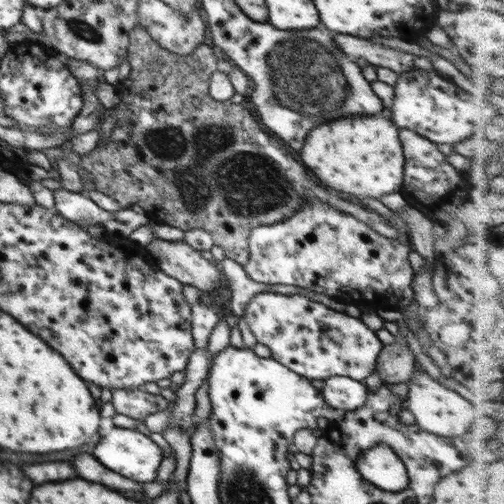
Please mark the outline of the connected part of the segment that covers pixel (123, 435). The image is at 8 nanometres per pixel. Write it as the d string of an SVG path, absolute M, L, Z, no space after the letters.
M113 427L110 433L102 436L102 440L98 442L94 456L100 464L104 464L106 468L118 472L126 478L146 483L155 480L158 469L160 468L164 457L162 448L153 442L150 437L144 435L137 429L128 429L122 427Z

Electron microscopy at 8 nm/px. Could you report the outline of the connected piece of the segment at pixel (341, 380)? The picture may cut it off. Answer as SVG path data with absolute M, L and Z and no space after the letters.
M331 376L323 382L321 394L327 406L333 409L353 411L366 402L368 387L364 382L347 376Z

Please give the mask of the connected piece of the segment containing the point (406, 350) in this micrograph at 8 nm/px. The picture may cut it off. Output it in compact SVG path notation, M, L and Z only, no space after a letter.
M398 337L395 343L383 345L376 371L383 382L407 382L415 372L416 360L410 347Z

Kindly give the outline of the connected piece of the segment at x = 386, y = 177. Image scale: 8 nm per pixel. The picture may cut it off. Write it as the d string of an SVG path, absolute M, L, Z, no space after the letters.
M354 114L322 124L310 132L298 156L326 187L352 197L380 199L400 191L405 158L399 139L399 128L382 116Z

